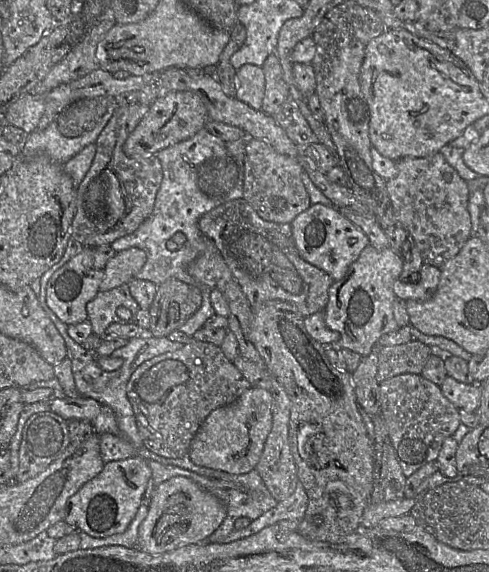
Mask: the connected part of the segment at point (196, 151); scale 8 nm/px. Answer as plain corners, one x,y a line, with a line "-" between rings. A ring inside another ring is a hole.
206,128
199,130
193,137
164,148
154,155
161,164
162,181
156,194
153,211
137,230
116,239
110,245
115,252
132,247
140,248
145,252
146,262
134,278
151,281
157,286
169,278
175,278
200,287
201,306
178,329
192,337
204,326
208,318
216,314
210,302
210,288
200,286
187,272
189,263
205,248
204,235
198,228
198,221
202,215
215,207
242,198
244,170
230,156
225,142
209,133
-
177,232
183,233
186,241
180,249
170,251
167,243

